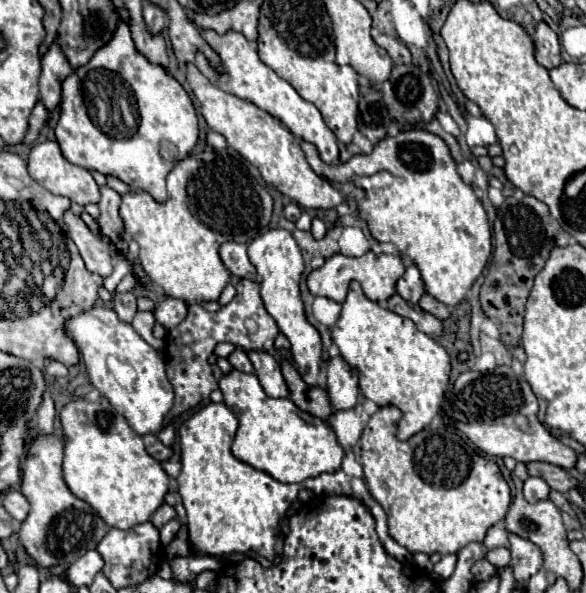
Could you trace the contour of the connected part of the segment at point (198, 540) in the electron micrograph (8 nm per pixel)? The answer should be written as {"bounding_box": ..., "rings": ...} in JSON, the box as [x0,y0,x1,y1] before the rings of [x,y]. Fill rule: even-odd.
{"bounding_box":[178,404,300,560],"rings":[[[206,404],[194,416],[190,416],[180,428],[180,448],[182,448],[182,472],[178,480],[178,492],[182,496],[182,504],[186,508],[186,526],[190,538],[190,550],[196,556],[226,556],[232,552],[252,550],[266,560],[274,560],[276,556],[276,526],[282,516],[296,500],[300,492],[300,484],[284,484],[274,480],[270,474],[252,468],[246,462],[234,458],[230,446],[238,428],[236,416],[222,404]]]}

